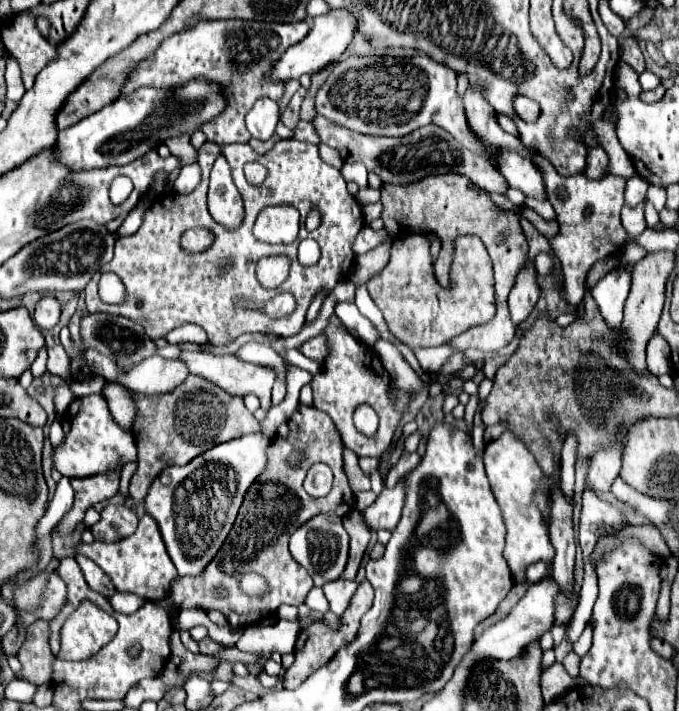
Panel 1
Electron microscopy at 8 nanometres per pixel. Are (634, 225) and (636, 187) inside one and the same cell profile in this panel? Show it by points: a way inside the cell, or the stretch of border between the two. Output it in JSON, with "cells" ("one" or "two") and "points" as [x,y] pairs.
{"cells":"two","points":[[625,204],[629,208],[635,209],[638,205],[644,203]]}

